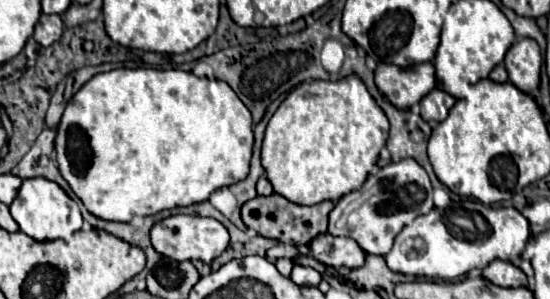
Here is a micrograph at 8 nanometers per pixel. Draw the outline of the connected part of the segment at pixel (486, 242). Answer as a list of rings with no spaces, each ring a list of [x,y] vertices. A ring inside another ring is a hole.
[[[460,200],[446,210],[432,208],[428,214],[414,218],[394,240],[394,248],[386,254],[392,272],[452,280],[470,270],[482,270],[492,260],[516,260],[530,240],[530,224],[516,208],[484,206],[478,200]]]

